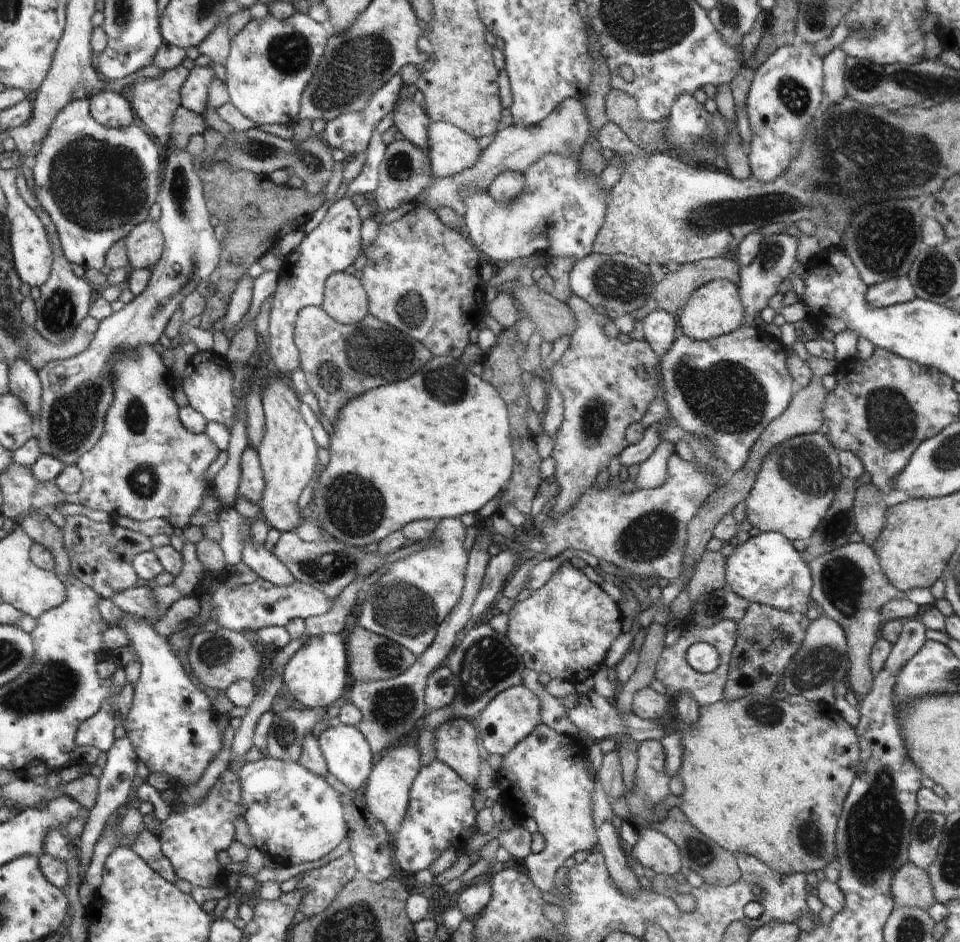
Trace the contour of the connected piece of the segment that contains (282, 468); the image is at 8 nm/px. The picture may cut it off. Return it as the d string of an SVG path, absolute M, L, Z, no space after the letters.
M282 378L272 380L262 391L262 404L265 414L265 434L257 447L262 461L266 488L263 499L259 502L261 516L269 523L270 528L280 532L294 530L300 522L298 500L304 492L304 486L312 478L318 448L312 440L308 424L302 420L296 394L282 382Z

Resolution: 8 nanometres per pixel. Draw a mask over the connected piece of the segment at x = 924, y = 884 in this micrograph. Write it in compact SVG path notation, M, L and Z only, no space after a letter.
M910 862L896 871L891 892L896 906L900 907L928 910L937 902L930 874Z

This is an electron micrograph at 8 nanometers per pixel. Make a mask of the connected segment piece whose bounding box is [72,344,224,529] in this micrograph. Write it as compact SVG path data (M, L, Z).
M144 344L143 347L124 350L116 356L116 402L112 412L108 413L108 428L103 439L78 464L83 469L85 481L83 490L73 495L72 500L92 510L104 510L114 517L126 516L132 520L164 518L174 528L184 529L190 526L200 506L204 506L206 496L211 494L212 484L206 480L206 474L224 450L205 433L196 434L183 423L180 406L174 398L178 383L155 346Z

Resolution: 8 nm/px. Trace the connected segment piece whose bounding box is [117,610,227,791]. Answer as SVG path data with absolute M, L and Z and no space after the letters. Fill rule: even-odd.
M124 612L118 620L117 627L120 627L124 634L130 639L130 646L140 656L142 664L141 677L135 687L133 705L129 712L126 728L130 740L134 742L141 760L149 767L154 774L168 774L176 778L174 788L180 791L181 787L187 789L194 782L198 782L204 776L204 772L210 768L216 756L224 750L227 726L226 719L215 711L212 698L200 690L195 677L188 676L186 666L182 664L180 657L174 652L170 641L161 636L154 629L155 623L145 622L136 614Z

